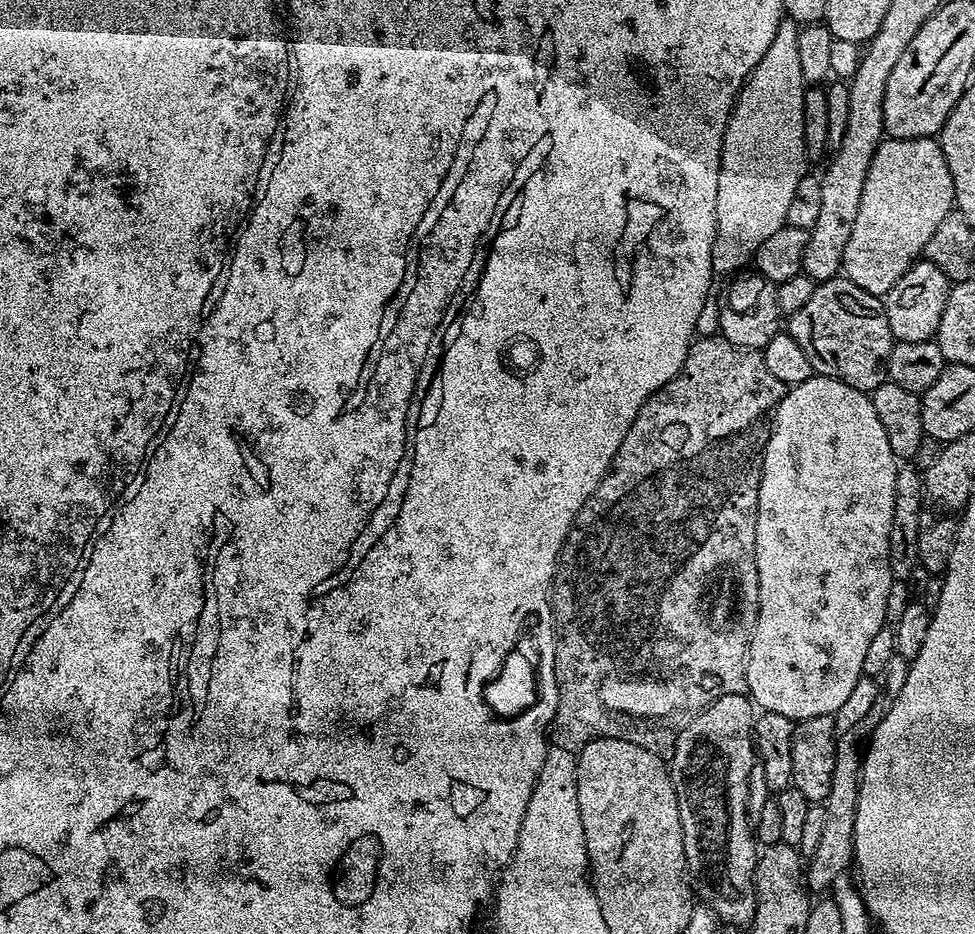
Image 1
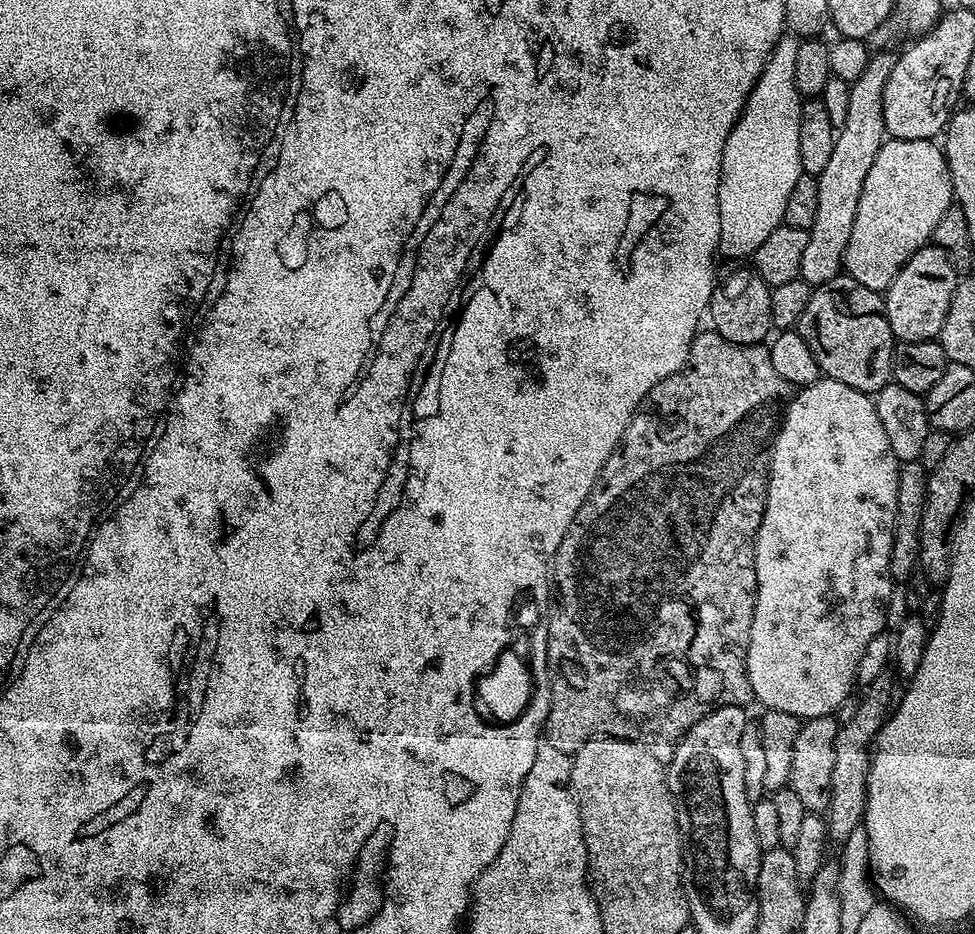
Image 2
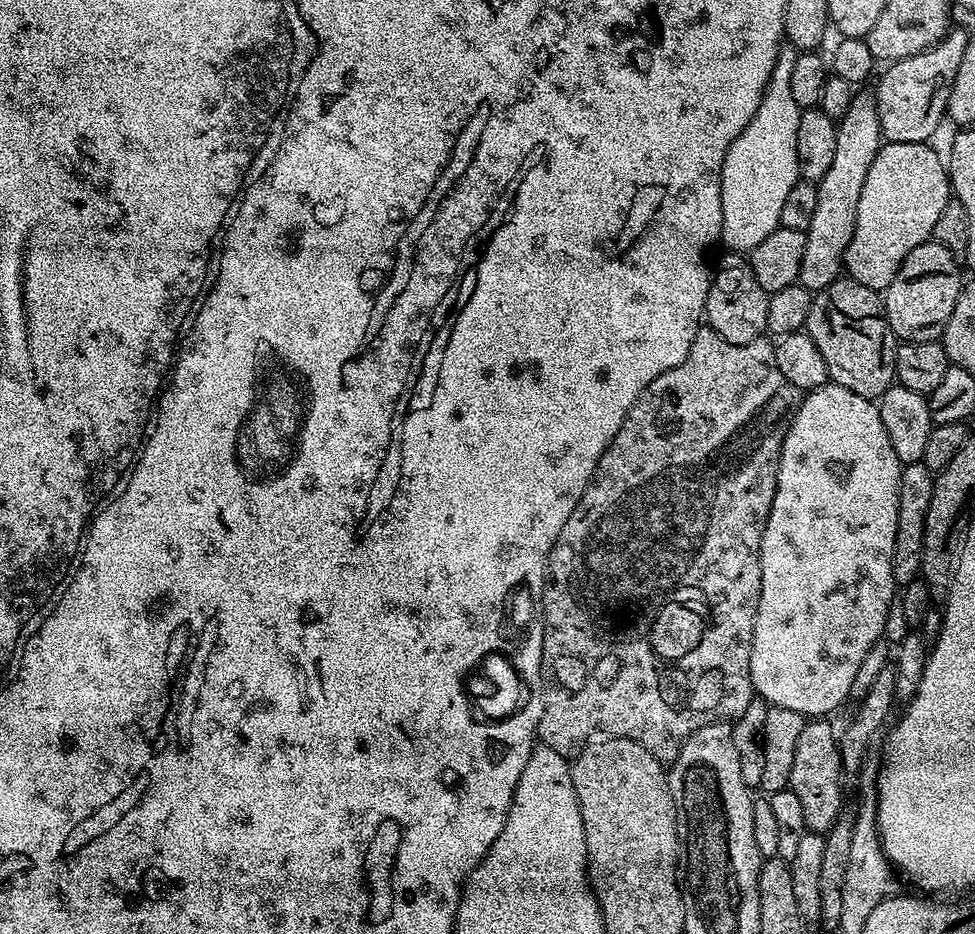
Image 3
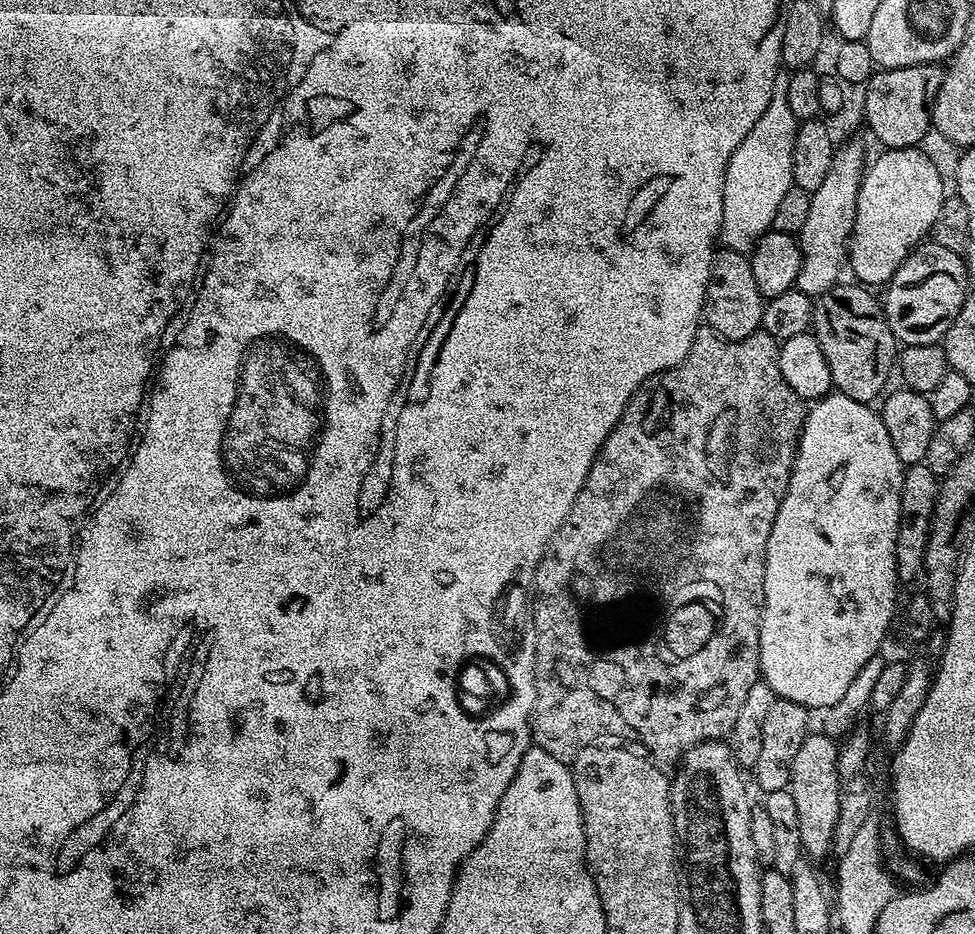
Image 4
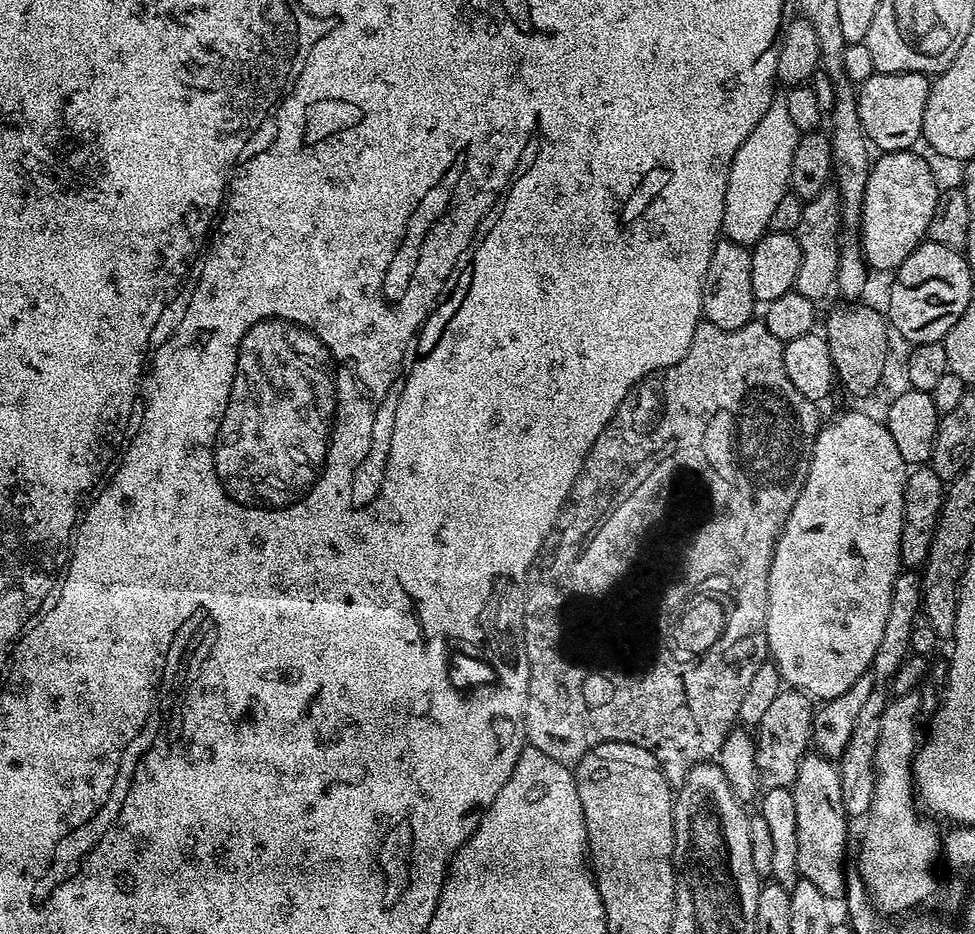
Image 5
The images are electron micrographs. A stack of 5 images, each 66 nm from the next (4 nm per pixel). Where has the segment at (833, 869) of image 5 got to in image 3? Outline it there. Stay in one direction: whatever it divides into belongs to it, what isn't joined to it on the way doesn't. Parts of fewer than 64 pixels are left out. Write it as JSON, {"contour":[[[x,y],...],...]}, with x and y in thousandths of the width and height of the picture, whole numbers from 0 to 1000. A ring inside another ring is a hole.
{"contour":[[[837,769],[826,774],[818,790],[818,803],[814,803],[814,820],[810,820],[808,843],[818,850],[818,860],[823,862],[823,876],[830,891],[848,892],[853,882],[864,874],[862,868],[862,798],[858,785],[853,785],[850,772]]]}

